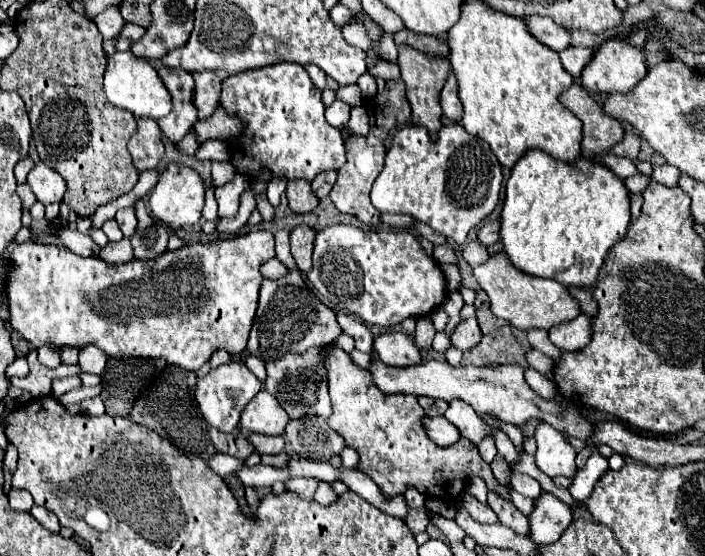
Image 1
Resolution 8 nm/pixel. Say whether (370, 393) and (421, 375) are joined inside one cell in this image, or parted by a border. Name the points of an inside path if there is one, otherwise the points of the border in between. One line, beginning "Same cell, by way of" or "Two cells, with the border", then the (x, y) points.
Two cells, with the border (368, 368), (371, 372), (373, 383), (383, 393), (411, 394), (418, 398)

